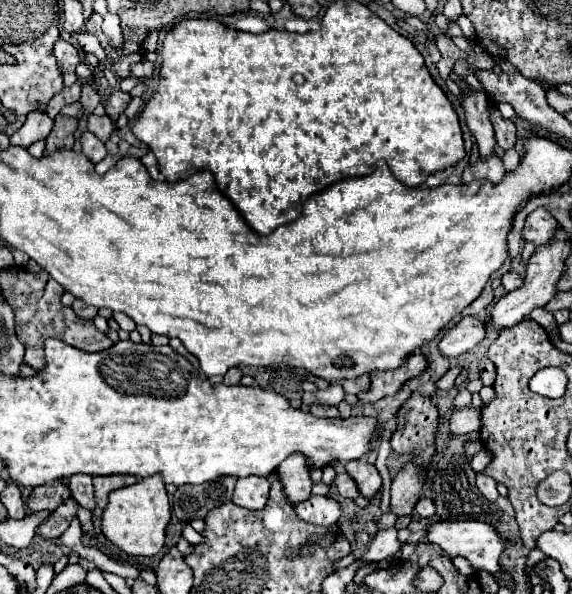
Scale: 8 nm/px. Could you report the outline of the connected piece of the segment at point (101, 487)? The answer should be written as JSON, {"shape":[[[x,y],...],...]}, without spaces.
{"shape":[[[110,475],[110,477],[94,477],[94,497],[96,497],[96,505],[98,507],[106,507],[108,505],[108,491],[114,491],[114,489],[120,489],[120,487],[126,487],[130,483],[136,483],[136,477],[130,477],[130,475]]]}

